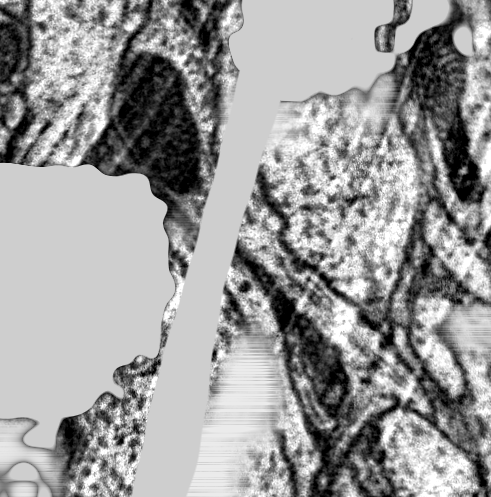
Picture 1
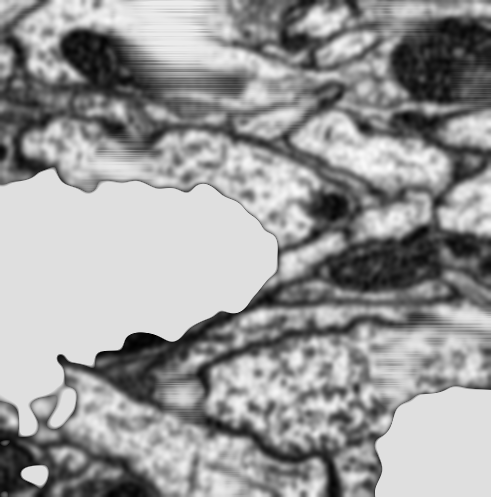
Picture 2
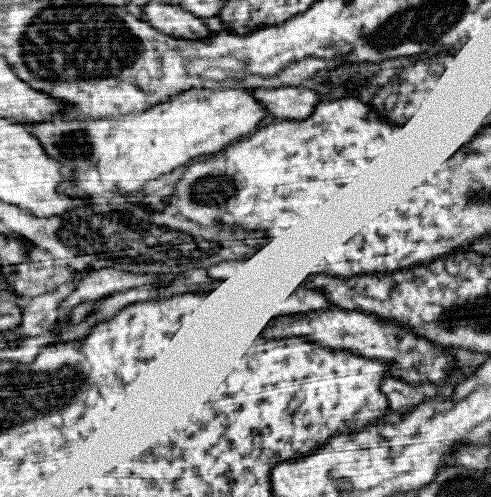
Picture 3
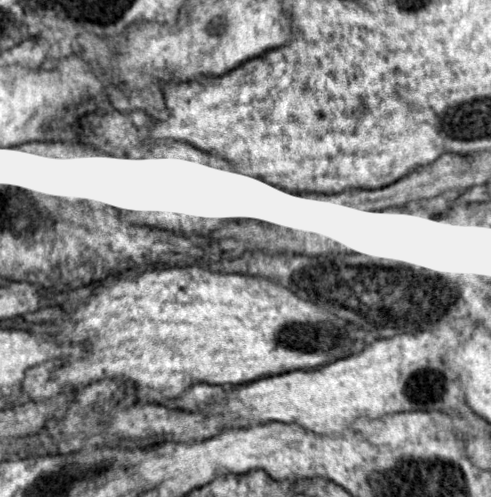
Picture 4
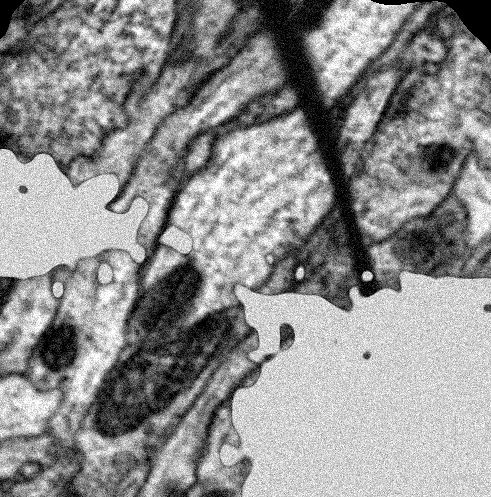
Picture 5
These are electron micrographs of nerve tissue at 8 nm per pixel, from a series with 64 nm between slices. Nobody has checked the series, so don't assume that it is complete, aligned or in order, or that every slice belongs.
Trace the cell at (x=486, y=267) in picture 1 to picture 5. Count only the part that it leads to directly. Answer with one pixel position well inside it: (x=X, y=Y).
(x=199, y=154)

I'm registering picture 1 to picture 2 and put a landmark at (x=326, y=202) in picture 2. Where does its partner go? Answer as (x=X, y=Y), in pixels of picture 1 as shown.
(x=376, y=303)

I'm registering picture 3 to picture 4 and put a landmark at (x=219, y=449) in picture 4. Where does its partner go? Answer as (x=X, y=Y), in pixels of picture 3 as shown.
(x=281, y=52)

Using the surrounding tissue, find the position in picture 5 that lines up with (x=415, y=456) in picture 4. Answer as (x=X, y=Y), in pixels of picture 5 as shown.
(x=14, y=297)

